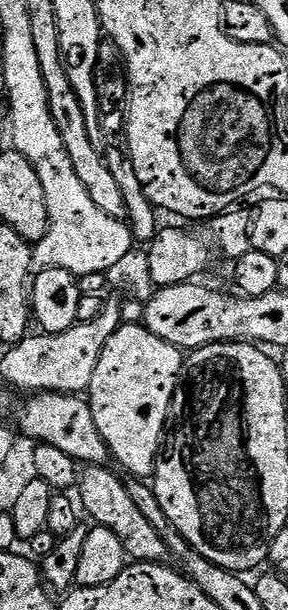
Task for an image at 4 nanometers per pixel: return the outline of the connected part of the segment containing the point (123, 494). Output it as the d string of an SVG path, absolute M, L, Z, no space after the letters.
M88 465L78 475L77 491L79 490L79 496L77 495L77 498L82 509L84 511L87 509L88 516L92 518L90 521L94 525L109 528L109 532L113 532L113 536L117 536L121 540L123 550L130 559L135 562L160 563L168 557L167 546L159 541L157 530L153 528L153 524L149 524L147 510L135 503L135 498L127 491L126 484L113 471L107 469L111 468L106 465Z

